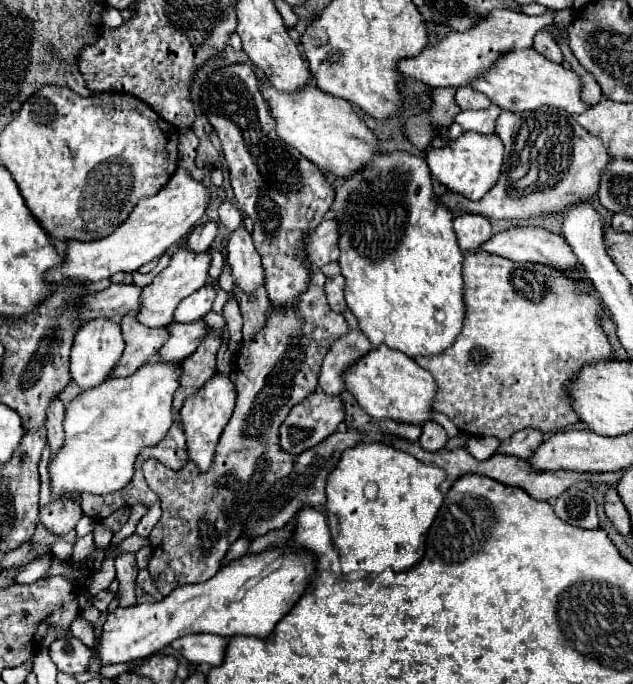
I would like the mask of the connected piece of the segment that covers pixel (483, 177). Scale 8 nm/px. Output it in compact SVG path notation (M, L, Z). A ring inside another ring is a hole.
M466 131L456 141L452 141L450 145L446 145L442 149L430 149L426 153L426 161L428 161L428 167L430 167L432 175L442 185L446 185L448 189L458 191L458 193L466 195L468 199L476 201L482 195L486 195L486 191L496 183L496 179L500 175L500 169L502 169L502 141L498 141L496 133L482 135L482 133Z

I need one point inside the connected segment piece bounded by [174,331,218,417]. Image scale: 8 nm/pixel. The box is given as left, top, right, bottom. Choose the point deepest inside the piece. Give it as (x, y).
(199, 367)

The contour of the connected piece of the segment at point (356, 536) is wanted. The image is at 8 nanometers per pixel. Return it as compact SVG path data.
M358 443L356 447L342 453L338 467L326 481L326 509L330 509L328 527L332 541L340 553L342 571L382 573L386 567L394 571L408 571L420 563L426 551L426 533L444 501L444 495L440 493L442 481L442 469L434 469L434 465L426 465L410 453L394 449L386 443Z

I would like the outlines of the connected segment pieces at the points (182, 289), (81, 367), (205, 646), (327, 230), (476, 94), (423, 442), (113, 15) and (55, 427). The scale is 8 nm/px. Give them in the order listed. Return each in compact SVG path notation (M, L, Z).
M186 249L176 251L170 259L170 265L158 277L154 277L154 281L150 285L146 285L142 289L142 309L138 313L138 319L150 327L166 327L168 323L172 323L178 303L182 299L186 299L188 295L192 295L194 291L198 291L202 285L206 285L210 261L212 261L210 249L204 253L194 253L194 251L186 251Z
M106 317L90 319L76 333L74 347L72 347L72 353L70 353L70 373L72 373L74 383L80 387L80 391L88 391L88 389L100 385L102 381L106 381L108 377L112 377L114 367L122 359L122 351L124 351L124 341L122 341L120 325L106 319Z
M196 633L196 635L186 635L176 641L172 641L172 647L188 659L192 665L210 665L218 667L224 661L226 655L226 645L228 641L220 635L210 635L210 633Z
M326 217L326 221L322 221L322 225L318 225L318 229L310 235L310 245L306 253L310 253L310 265L314 265L314 269L340 257L338 237L340 229L338 219L334 217Z
M458 87L454 99L460 105L460 109L488 109L492 105L484 93L472 87Z
M430 421L430 423L424 425L422 435L420 435L420 447L424 451L436 453L438 449L442 449L446 445L446 441L448 441L448 435L446 435L446 431L444 431L442 425L438 425L434 421Z
M106 7L104 11L102 11L102 23L104 23L104 27L118 27L118 25L122 25L122 15L120 15L120 11L118 9L112 9L112 7Z
M54 399L50 405L50 413L48 413L48 421L46 421L46 431L48 431L48 447L52 457L56 457L56 453L64 447L64 405L60 399Z

